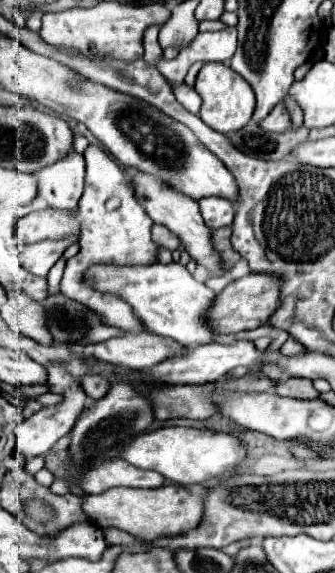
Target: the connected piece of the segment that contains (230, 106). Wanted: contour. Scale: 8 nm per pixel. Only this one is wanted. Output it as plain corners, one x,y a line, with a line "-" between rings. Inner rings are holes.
206,63
198,77
196,77
196,91
202,97
202,107
200,107
200,119
214,131
226,135
226,133
234,133
238,129
242,129
254,111
254,95
252,95
252,87
248,87
248,83
244,83
244,79
240,79
240,75
236,75
236,71
232,71
228,65
224,63

